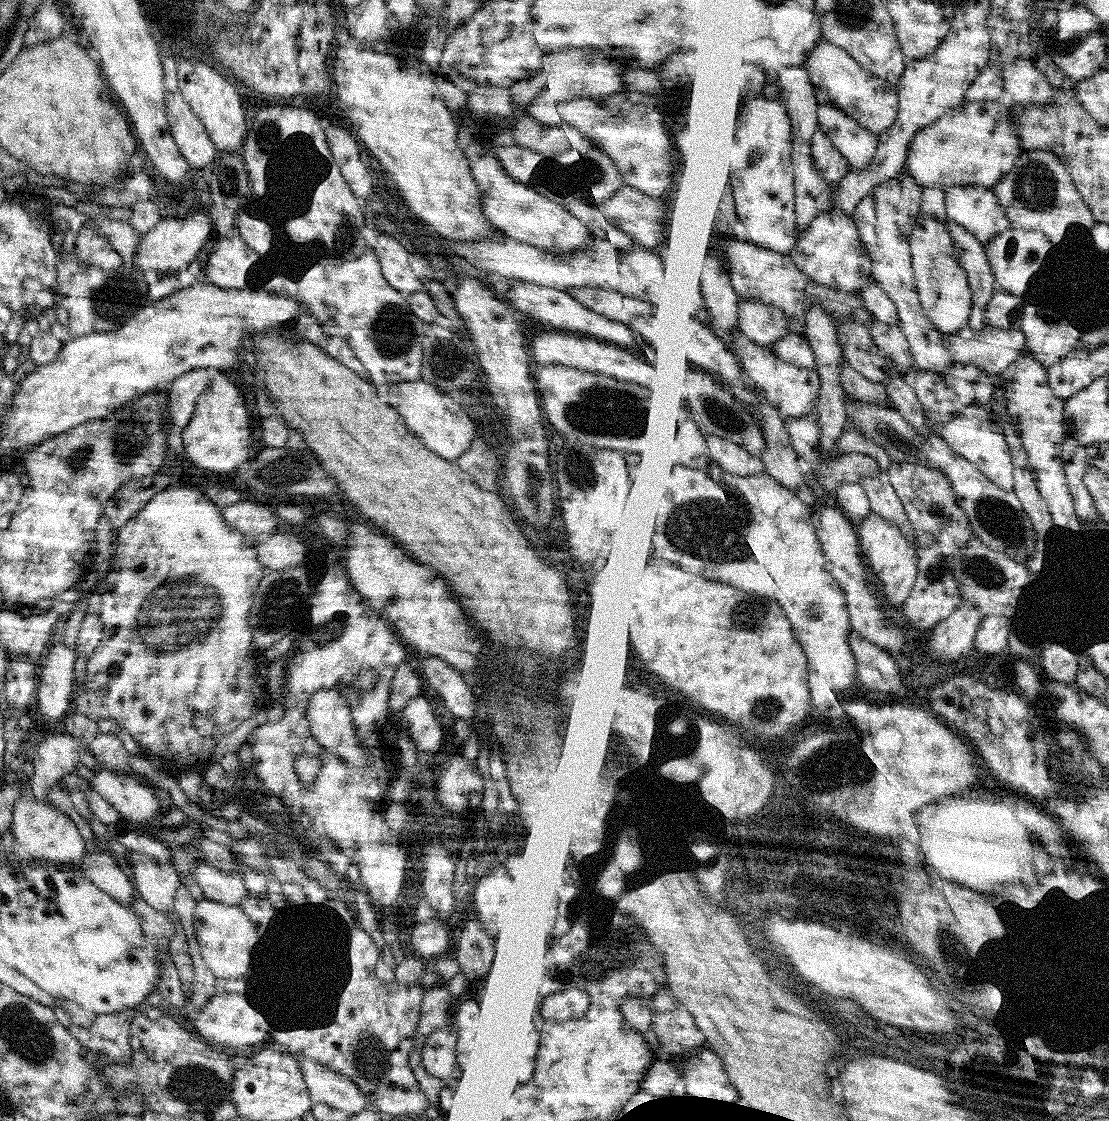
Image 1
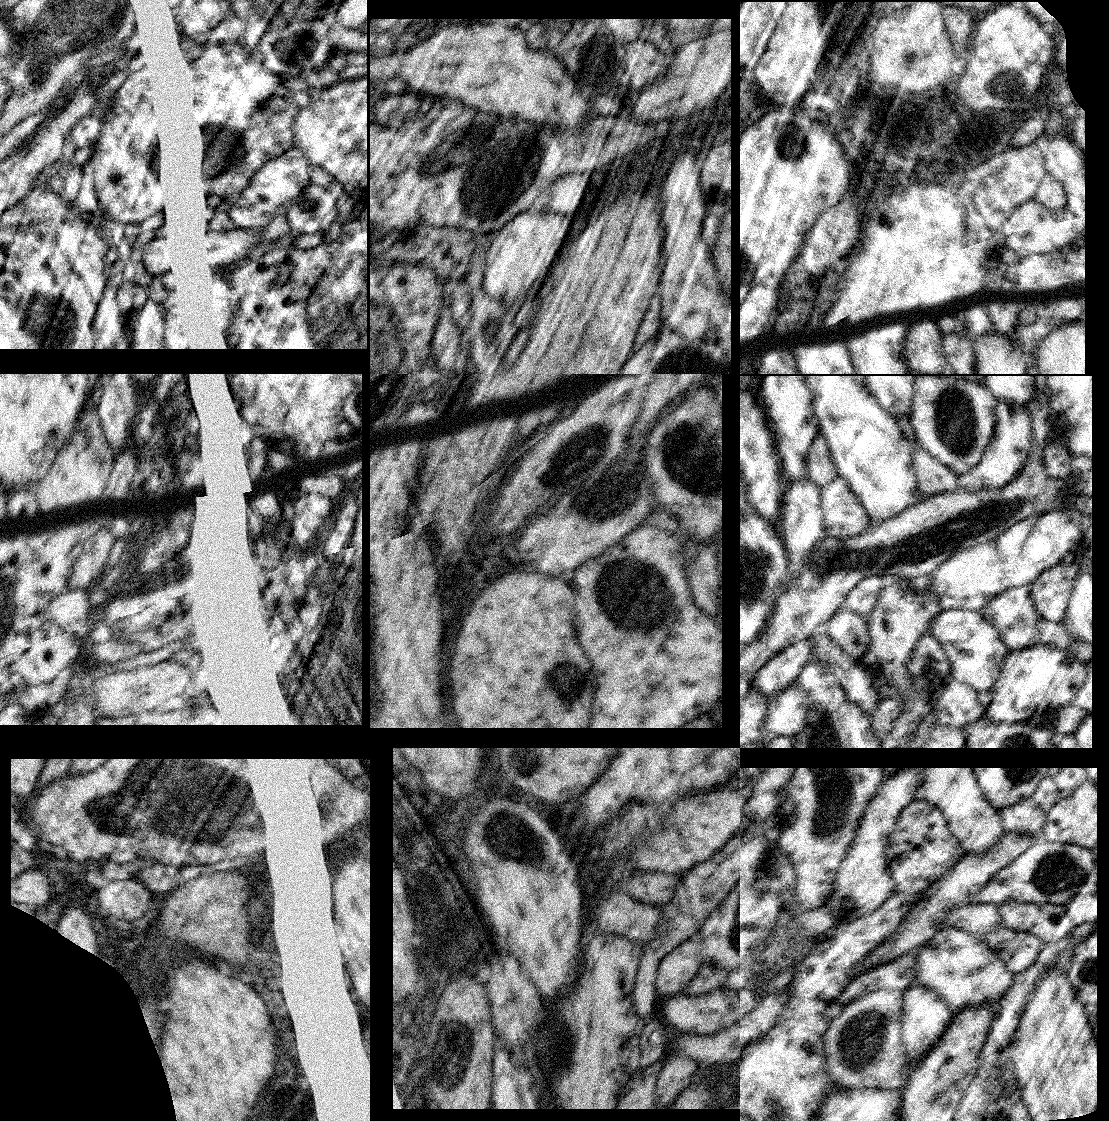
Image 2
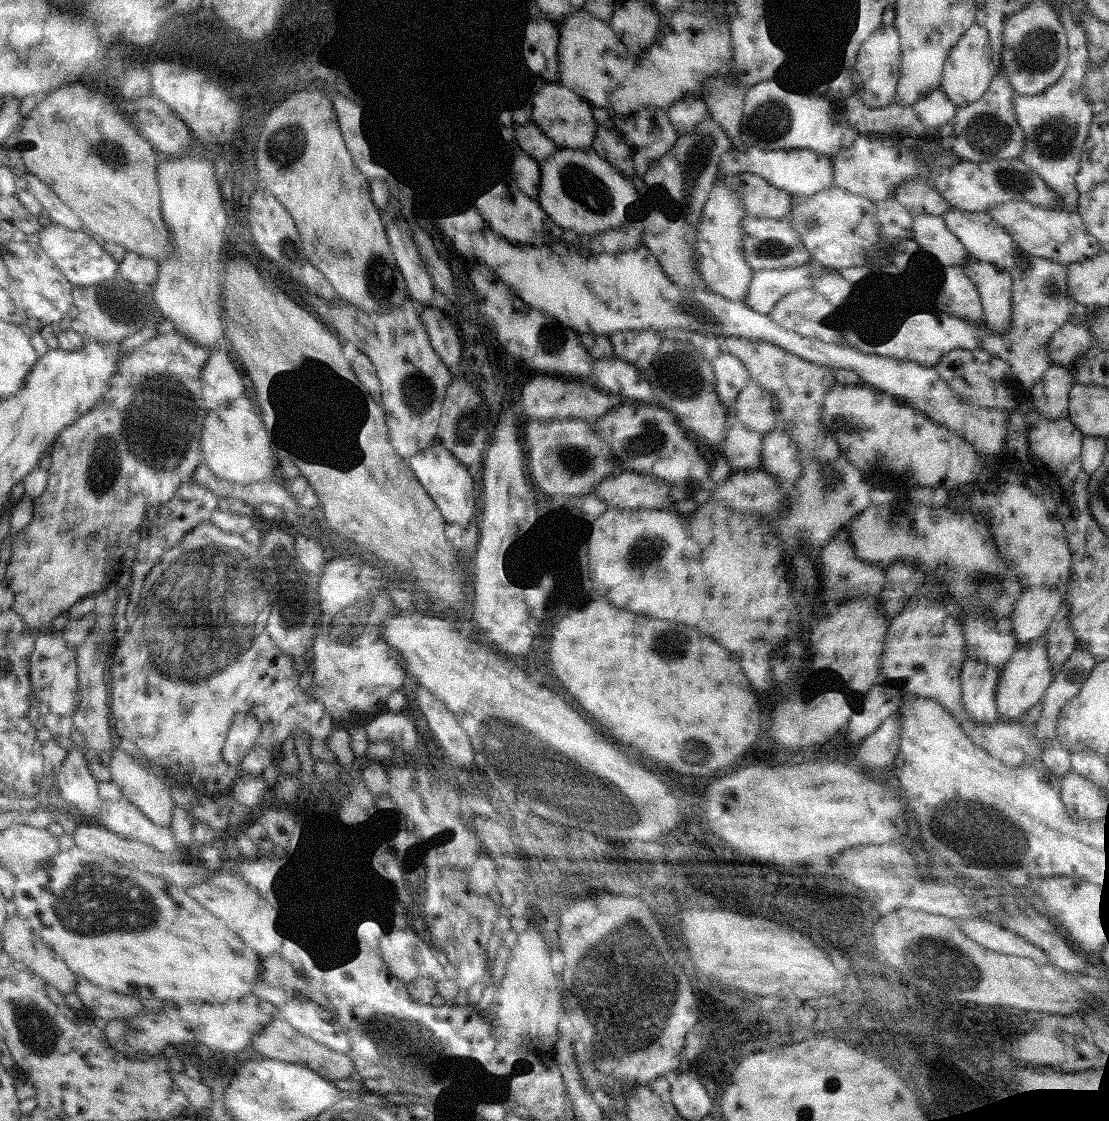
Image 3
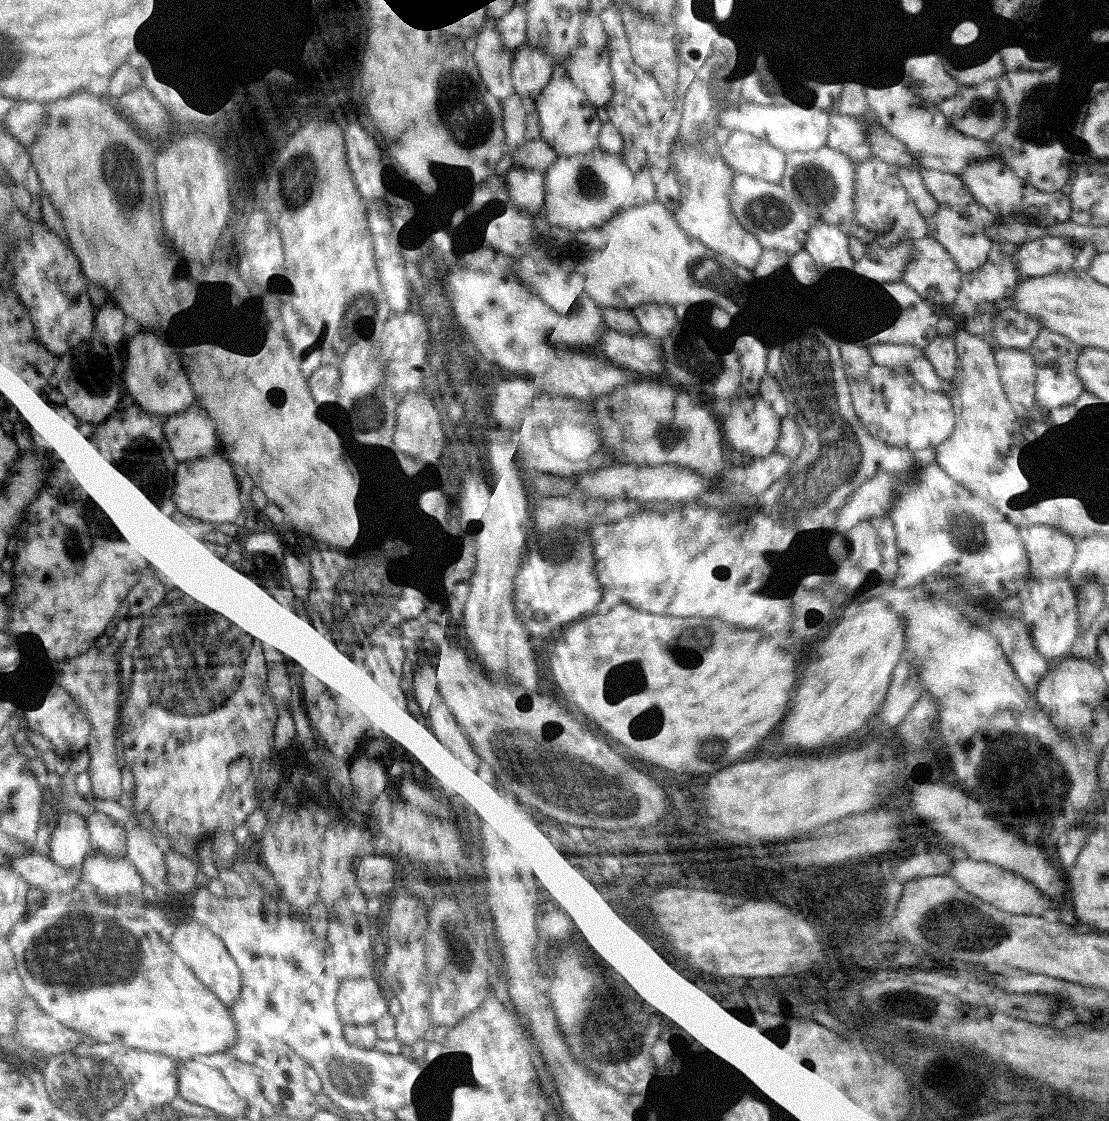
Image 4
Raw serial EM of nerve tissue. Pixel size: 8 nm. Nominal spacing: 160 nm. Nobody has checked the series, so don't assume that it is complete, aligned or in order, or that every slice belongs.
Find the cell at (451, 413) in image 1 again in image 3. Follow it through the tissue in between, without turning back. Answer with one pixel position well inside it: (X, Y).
(446, 480)

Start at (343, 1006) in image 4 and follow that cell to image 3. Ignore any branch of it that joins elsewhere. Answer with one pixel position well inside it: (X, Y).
(406, 954)

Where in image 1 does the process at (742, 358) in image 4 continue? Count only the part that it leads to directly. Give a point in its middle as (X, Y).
(796, 351)

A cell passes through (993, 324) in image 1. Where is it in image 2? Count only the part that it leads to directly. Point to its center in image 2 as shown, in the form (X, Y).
(1025, 818)

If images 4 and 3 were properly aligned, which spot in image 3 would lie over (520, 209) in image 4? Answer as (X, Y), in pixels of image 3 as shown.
(511, 205)

